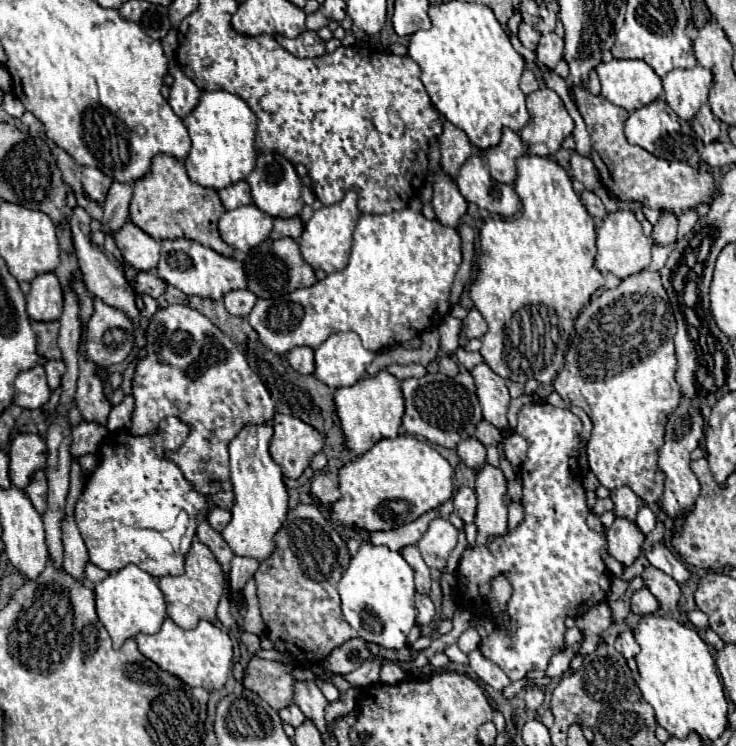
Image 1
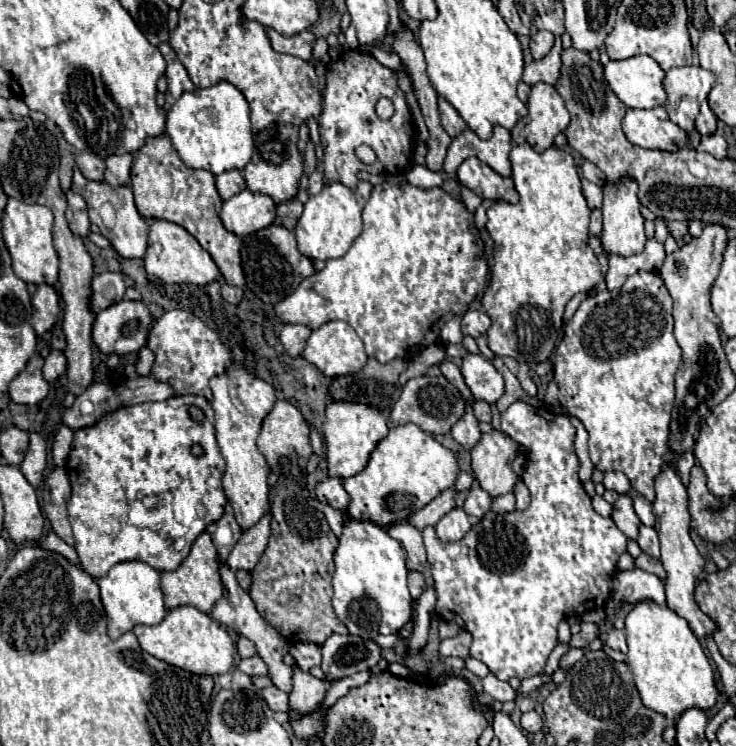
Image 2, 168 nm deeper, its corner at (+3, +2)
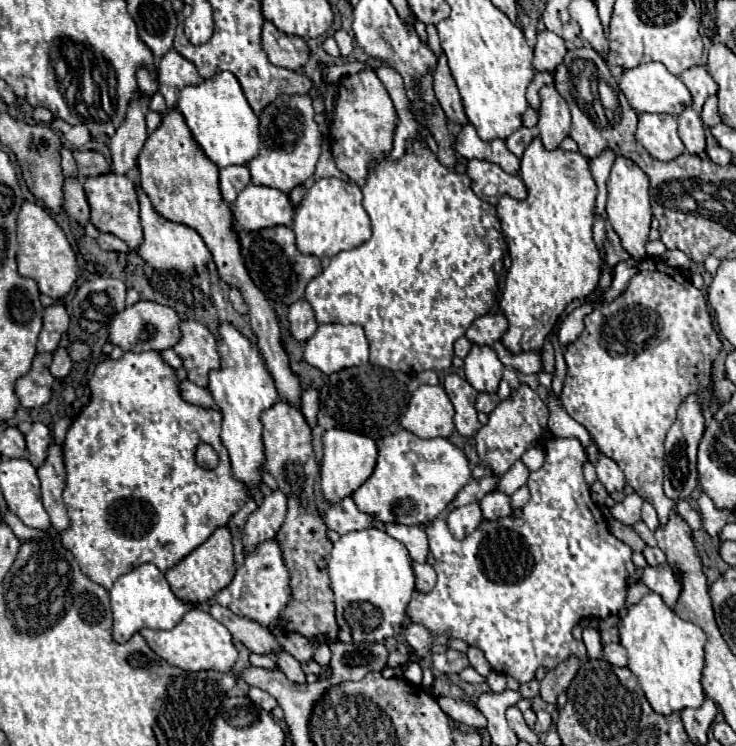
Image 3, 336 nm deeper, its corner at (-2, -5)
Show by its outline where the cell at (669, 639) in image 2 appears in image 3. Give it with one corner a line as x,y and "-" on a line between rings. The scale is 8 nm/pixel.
648,593
636,605
628,607
628,613
620,619
618,635
628,651
628,669
636,675
656,713
670,715
686,707
702,705
706,695
700,677
704,669
706,635
698,625
680,619
658,593

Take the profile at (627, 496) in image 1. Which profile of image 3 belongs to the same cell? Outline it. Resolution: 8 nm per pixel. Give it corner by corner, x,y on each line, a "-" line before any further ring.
598,455
598,461
596,461
596,475
598,475
598,481
606,487
608,493
612,491
622,491
626,481
624,481
624,473
618,469
618,465
606,457
606,455

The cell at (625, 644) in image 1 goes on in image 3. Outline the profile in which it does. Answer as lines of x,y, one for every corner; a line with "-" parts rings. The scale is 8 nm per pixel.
610,643
604,647
604,659
616,667
626,667
628,665
628,655
626,649
620,643

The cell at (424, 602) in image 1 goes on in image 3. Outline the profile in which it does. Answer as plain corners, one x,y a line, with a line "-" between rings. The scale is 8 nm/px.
414,563
414,575
416,575
416,589
430,591
436,583
436,571
428,563

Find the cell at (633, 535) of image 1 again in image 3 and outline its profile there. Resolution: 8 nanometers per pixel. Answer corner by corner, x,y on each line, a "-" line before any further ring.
628,493
624,501
616,503
614,507
610,507
610,515
612,515
612,519
618,519
624,525
632,527
636,521
640,521
642,503
644,503
644,499
638,493

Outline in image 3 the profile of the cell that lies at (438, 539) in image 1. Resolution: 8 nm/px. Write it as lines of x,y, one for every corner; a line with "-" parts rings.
468,503
464,507
456,507
448,513
446,521
448,527
452,531
452,535
456,539
464,539
466,535
470,535
482,521
482,513
480,513
480,505
478,503

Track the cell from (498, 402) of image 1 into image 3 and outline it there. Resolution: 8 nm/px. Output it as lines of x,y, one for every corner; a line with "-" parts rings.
472,345
464,359
464,373
470,385
480,393
496,393
502,379
504,365
496,357
496,351
488,345

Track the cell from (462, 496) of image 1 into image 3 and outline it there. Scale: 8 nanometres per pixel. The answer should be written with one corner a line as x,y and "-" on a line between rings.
500,491
488,493
488,495
480,501
480,509
482,509
484,519
500,519
500,517
512,515
510,497
508,497
506,493
500,493

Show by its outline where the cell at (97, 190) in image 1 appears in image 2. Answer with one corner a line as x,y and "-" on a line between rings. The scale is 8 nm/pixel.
79,152
75,162
77,162
77,168
83,172
83,176
87,180
95,180
95,182
103,180
105,162
97,154
93,154
93,152

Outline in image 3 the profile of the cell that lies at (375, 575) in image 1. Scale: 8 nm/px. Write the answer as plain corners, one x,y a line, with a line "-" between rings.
382,527
350,531
342,535
332,549
328,575
334,591
336,621
354,641
384,641
400,633
406,607
414,593
414,571
408,549
388,537

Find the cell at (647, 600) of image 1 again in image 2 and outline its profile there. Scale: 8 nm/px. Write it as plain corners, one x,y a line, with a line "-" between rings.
633,568
629,572
617,572
613,578
611,598
627,604
653,600
655,604
665,604
665,584
655,574

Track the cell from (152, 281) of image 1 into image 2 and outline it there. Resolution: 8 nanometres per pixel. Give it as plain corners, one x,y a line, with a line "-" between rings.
103,272
103,274
97,274
93,276
93,296
91,296
91,308
93,312
99,312
95,310
95,302
101,302
99,306
109,306
113,302
119,302
123,300
123,294
127,288
131,288
135,282
125,276
125,274
119,274
119,272

